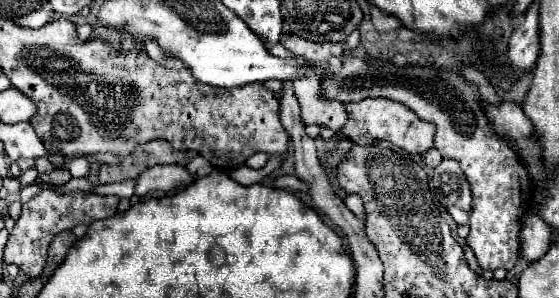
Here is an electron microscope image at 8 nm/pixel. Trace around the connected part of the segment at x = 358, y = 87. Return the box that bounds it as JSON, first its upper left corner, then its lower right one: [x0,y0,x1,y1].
[321,58,533,270]

